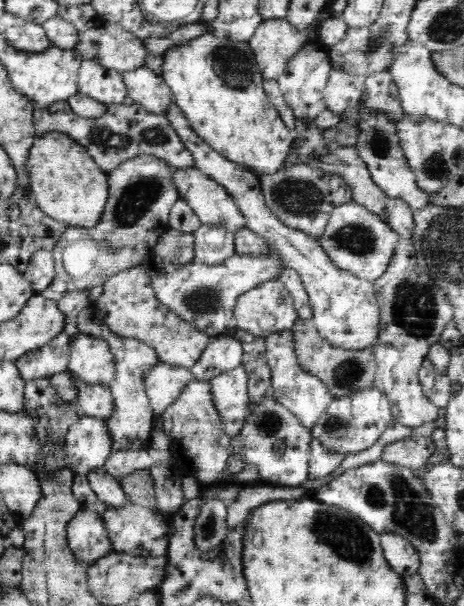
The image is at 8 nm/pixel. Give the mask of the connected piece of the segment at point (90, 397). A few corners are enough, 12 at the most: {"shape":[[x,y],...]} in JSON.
{"shape":[[80,384],[82,416],[107,420],[113,402],[109,387]]}

